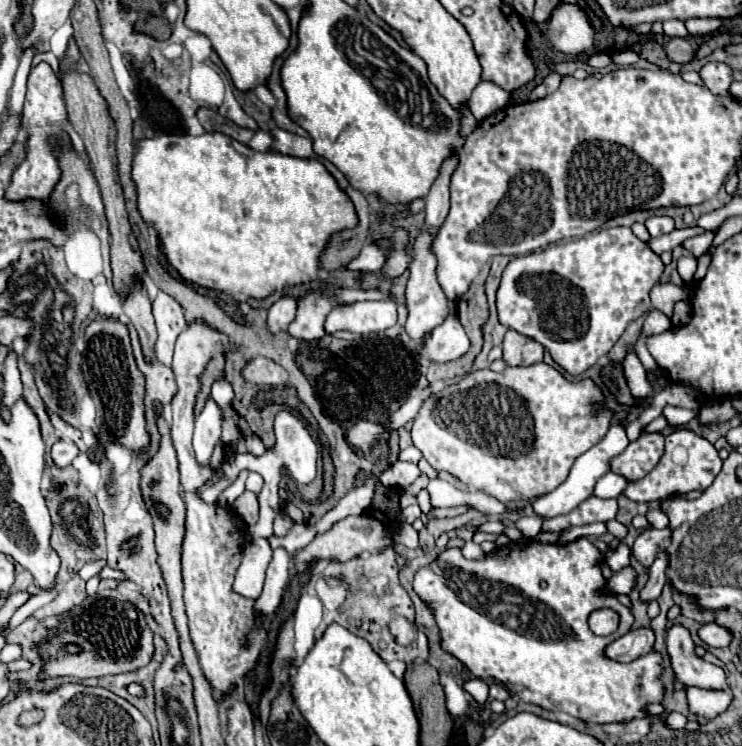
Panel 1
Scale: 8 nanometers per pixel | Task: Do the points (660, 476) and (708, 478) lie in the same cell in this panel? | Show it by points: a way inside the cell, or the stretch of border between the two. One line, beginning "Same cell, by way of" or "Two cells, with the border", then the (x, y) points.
Same cell, by way of (662, 477), (685, 486), (693, 480)

